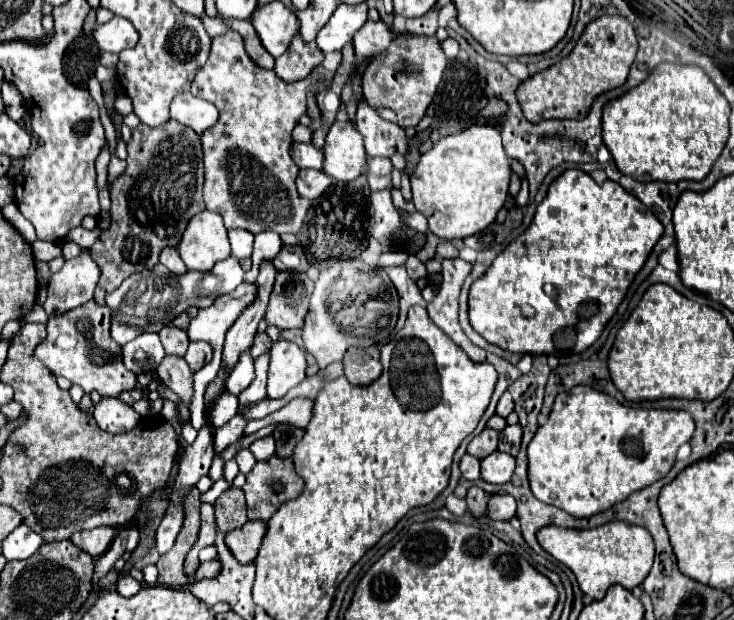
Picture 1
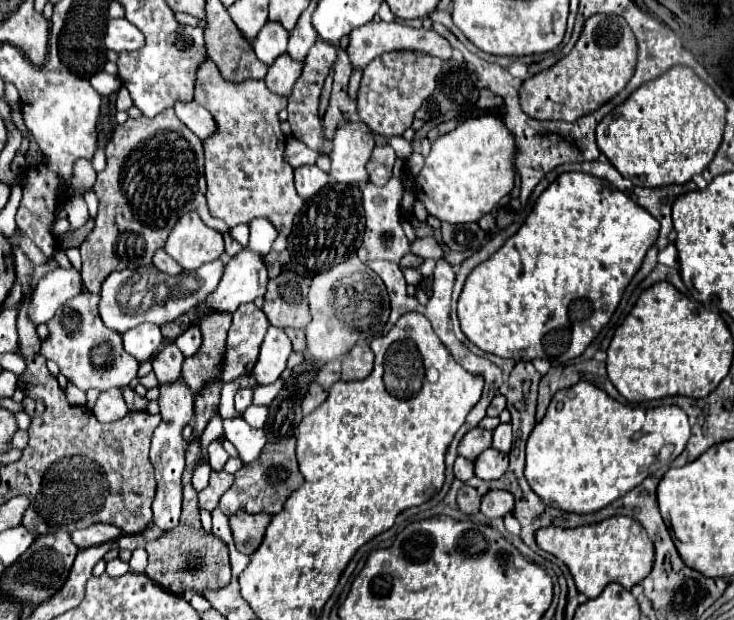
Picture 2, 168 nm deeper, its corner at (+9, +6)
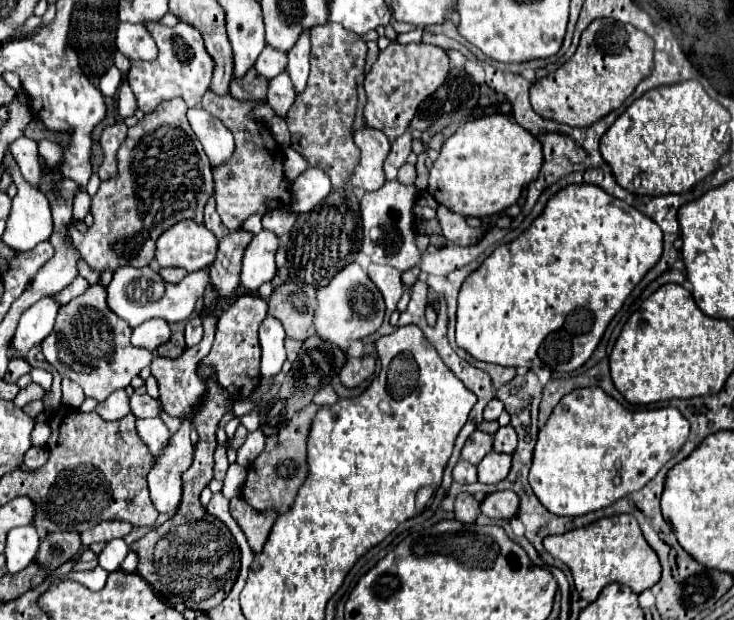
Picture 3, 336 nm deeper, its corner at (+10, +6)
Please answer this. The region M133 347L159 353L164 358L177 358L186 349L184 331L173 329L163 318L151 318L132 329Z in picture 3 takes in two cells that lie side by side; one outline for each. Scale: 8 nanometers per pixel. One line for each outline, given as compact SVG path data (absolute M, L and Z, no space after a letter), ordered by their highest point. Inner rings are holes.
M151 318L137 328L132 329L130 342L133 347L155 353L157 347L168 342L173 328L163 318Z
M173 329L168 342L164 342L163 344L159 345L155 353L159 353L159 355L164 358L177 358L185 349L186 342L184 339L184 331L179 329L179 332L177 332L176 329Z

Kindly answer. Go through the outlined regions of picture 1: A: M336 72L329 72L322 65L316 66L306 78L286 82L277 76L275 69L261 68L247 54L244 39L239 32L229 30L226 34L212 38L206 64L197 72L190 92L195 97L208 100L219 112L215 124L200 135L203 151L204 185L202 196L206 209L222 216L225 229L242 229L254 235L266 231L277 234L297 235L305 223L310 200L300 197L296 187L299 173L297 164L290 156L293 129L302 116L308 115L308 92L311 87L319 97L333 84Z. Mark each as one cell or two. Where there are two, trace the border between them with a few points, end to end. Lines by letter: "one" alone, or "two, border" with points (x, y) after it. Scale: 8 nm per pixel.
A: one

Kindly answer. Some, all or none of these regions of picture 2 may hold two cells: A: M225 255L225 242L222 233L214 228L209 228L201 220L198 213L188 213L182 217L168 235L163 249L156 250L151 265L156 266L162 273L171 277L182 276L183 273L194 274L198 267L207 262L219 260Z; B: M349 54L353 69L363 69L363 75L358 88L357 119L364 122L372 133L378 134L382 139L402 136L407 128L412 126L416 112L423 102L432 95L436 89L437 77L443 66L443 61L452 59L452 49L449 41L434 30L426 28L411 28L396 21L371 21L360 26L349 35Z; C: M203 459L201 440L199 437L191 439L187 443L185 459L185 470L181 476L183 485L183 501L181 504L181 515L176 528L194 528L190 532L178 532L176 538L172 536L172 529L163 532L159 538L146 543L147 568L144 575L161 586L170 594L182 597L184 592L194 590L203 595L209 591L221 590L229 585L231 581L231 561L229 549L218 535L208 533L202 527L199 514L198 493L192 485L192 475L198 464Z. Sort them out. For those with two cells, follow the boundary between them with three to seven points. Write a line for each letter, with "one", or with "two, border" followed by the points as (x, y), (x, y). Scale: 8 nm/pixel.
A: two, border (162, 249), (174, 260), (185, 272)
B: two, border (443, 60), (430, 53), (413, 49), (399, 49), (377, 55), (363, 69)
C: one

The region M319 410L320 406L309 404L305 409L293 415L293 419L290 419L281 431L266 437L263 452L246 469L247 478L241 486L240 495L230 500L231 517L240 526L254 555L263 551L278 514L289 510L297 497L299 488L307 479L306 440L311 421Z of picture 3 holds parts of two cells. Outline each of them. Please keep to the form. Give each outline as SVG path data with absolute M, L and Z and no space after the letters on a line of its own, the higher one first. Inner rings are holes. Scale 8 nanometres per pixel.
M309 404L293 415L293 419L290 419L281 431L266 437L265 448L246 469L247 478L240 490L240 496L249 506L260 511L275 510L278 514L287 512L292 506L299 488L307 479L306 440L311 421L319 410L320 406Z
M240 495L230 500L230 513L246 536L251 551L254 555L260 554L278 513L275 510L256 510Z

